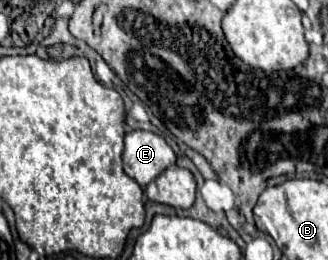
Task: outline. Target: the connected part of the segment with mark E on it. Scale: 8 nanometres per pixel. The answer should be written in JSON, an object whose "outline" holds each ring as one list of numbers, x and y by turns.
{"outline":[[145,130,125,134,123,170,127,176,147,186,159,172,175,164,175,152,163,136]]}

